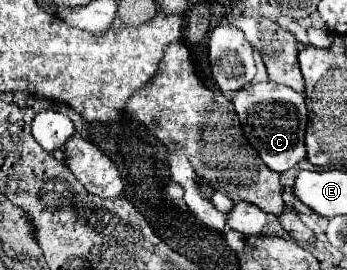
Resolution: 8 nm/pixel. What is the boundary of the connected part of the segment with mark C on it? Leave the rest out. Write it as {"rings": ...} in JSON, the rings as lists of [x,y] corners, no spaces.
{"rings":[[[263,81],[239,89],[233,95],[233,105],[247,141],[255,147],[255,151],[271,171],[283,173],[305,157],[303,141],[307,129],[307,109],[301,93],[285,85]]]}

